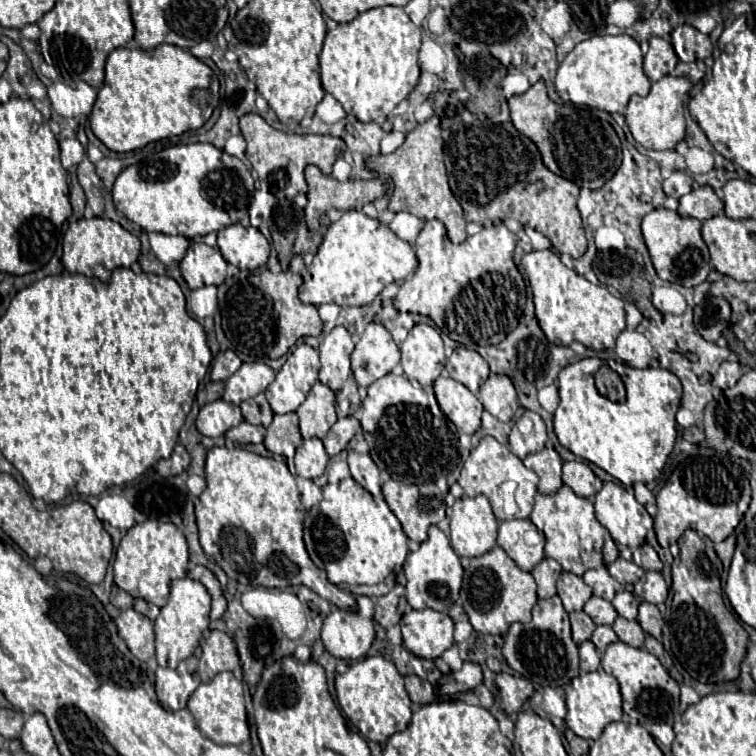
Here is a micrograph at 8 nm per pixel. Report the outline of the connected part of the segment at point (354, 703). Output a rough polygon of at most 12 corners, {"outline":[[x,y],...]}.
{"outline":[[380,655],[336,675],[336,699],[362,737],[404,731],[412,701]]}

